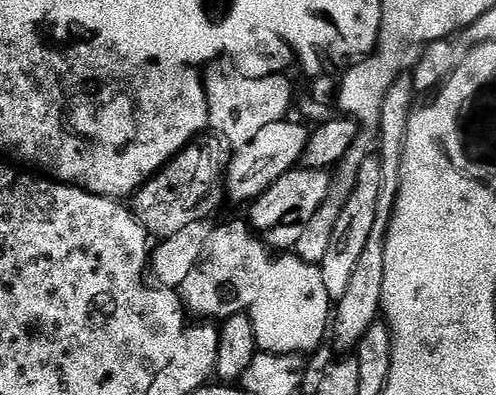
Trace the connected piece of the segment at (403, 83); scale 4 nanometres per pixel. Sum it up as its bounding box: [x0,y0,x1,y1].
[331,74,415,352]

